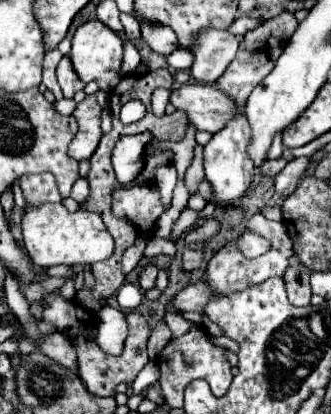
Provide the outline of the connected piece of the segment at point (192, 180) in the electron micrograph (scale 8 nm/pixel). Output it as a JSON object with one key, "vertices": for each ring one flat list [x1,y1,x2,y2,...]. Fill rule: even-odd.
{"vertices":[[195,144,195,158,193,158,193,162,191,162,191,166,185,174,185,182,187,182,191,194,197,192,197,184,205,178,205,174,203,174,203,156,201,154,203,154,203,146]]}

